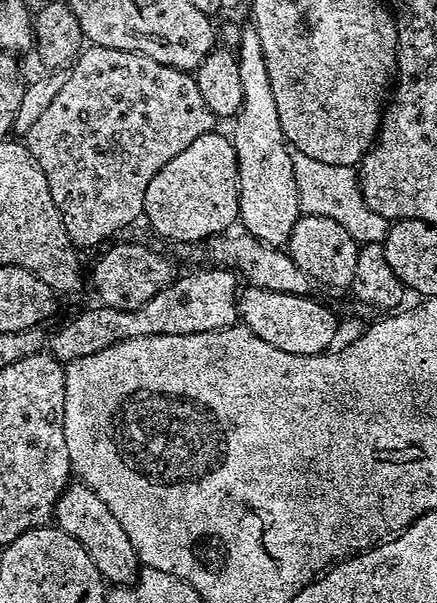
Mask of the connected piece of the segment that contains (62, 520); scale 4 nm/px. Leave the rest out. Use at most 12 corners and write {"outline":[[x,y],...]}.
{"outline":[[83,482],[69,483],[54,520],[92,555],[109,585],[142,565],[126,530]]}

